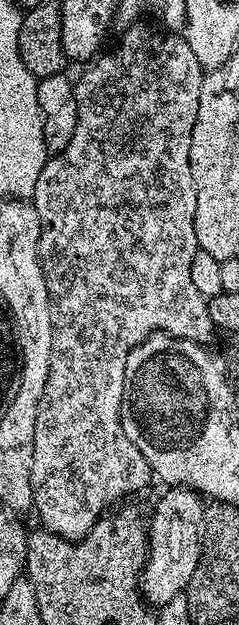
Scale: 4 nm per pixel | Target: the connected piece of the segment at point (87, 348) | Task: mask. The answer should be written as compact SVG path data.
M144 25L129 26L125 30L128 32L121 37L120 44L109 55L101 54L81 70L85 71L81 73L80 79L75 80L78 125L74 125L74 137L70 137L70 145L66 145L66 149L55 152L48 158L30 200L40 218L40 260L46 277L46 289L52 302L53 354L50 381L46 381L46 393L42 393L38 421L34 421L32 501L34 511L40 514L39 526L43 530L73 541L86 537L99 519L103 519L106 513L127 500L124 499L127 495L138 494L154 479L146 457L138 453L138 445L131 443L122 429L120 414L128 354L139 343L157 333L189 339L201 345L208 345L212 335L217 334L215 325L210 321L208 299L198 293L194 289L194 281L190 281L190 261L194 261L198 250L194 233L194 209L198 205L198 197L194 189L194 173L190 169L190 137L194 133L194 121L198 117L198 97L202 93L206 68L198 65L196 51L190 49L183 34L151 31L148 27L140 26Z

